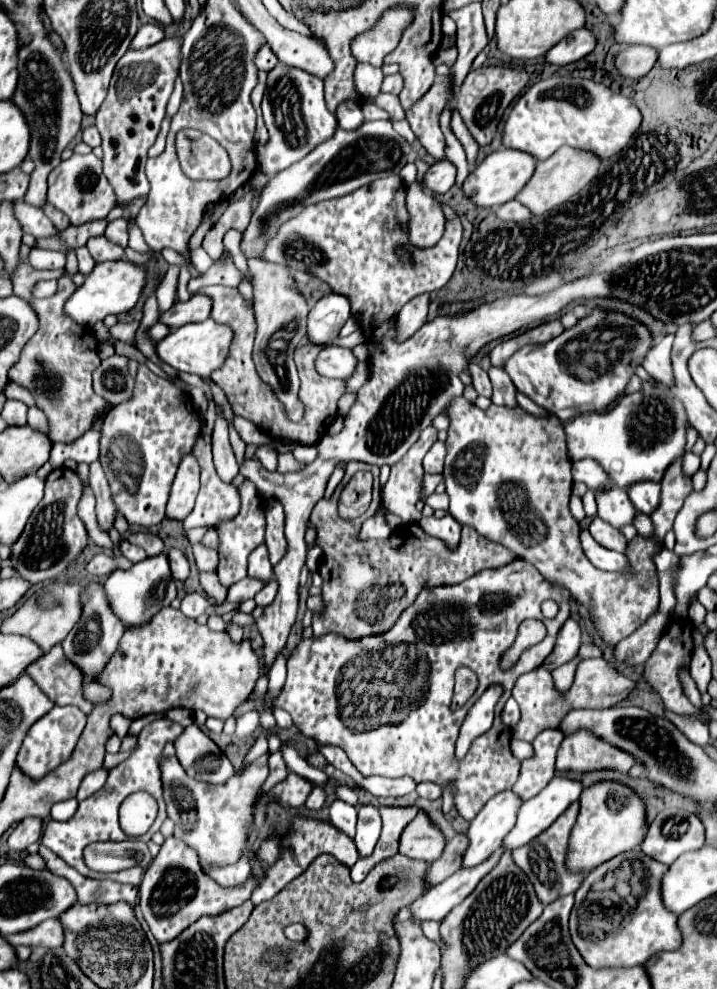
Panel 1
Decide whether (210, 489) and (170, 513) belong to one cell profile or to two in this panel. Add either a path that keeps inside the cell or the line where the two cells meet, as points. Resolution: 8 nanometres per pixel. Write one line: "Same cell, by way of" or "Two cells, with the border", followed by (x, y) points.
Two cells, with the border (182, 522), (191, 514), (191, 511), (193, 511), (197, 495), (200, 491), (200, 467), (197, 458), (192, 454)

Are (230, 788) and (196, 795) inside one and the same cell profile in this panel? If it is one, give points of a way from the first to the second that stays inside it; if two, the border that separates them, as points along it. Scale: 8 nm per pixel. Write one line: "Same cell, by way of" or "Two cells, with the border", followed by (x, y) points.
Same cell, by way of (200, 796)

